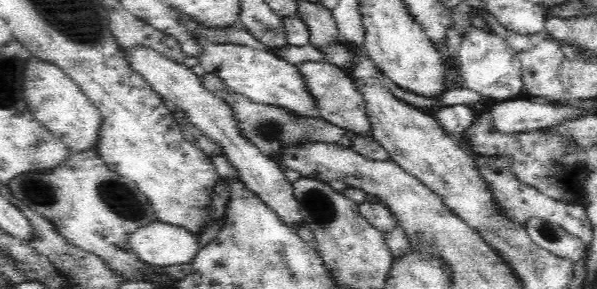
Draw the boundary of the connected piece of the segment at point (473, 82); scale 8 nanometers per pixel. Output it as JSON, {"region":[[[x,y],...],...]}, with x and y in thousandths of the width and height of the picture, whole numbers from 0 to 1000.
{"region":[[[789,97],[776,125],[769,197],[776,263],[772,301],[812,336],[812,346],[824,346],[827,356],[876,336],[878,287],[874,284],[873,208],[866,180],[831,114]]]}

